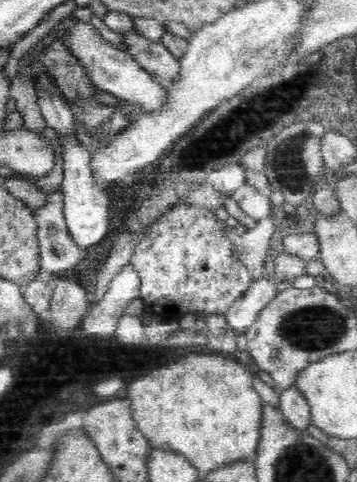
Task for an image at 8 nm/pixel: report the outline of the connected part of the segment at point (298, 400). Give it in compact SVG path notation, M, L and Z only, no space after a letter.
M294 385L279 393L279 408L282 410L288 424L295 430L307 431L307 426L312 424L311 414L309 414L310 406L301 391Z

